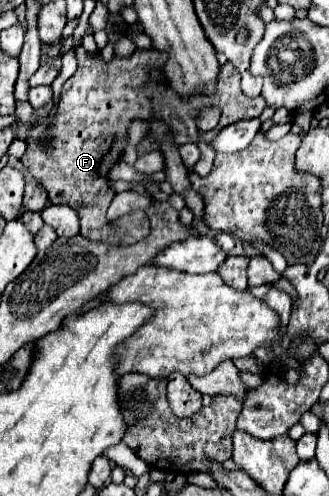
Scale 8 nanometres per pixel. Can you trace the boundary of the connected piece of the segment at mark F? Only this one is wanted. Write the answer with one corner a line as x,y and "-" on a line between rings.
77,46
75,58
77,58
77,64
79,64
77,72
63,84
59,110
57,110
57,116
55,116
53,154
43,152
41,136
43,136
45,124
37,124
29,130
29,136
25,140
29,146
27,146
27,154
21,158
21,162
35,176
35,180
39,180
45,186
45,190
49,192
49,200
53,204
69,204
71,208
75,208
79,212
81,234
91,238
91,240
107,240
107,234
111,234
111,232
105,232
105,224
107,224
105,212
107,212
111,198
113,198
113,192
107,186
109,184
107,174
109,174
109,166
113,166
119,160
119,156
123,154
123,148
125,148
125,142
127,142
127,126
133,118
149,120
151,108
153,108
155,114
159,118
163,118
165,124
171,128
171,132
175,136
175,144
179,146
179,144
187,144
187,142
199,142
201,132
197,128
197,118
199,118
201,108
205,108
205,106
219,106
219,110
221,110
221,120
219,120
217,128
213,130
213,136
217,136
227,124
233,124
233,122
243,120
243,118
257,118
265,108
265,102
263,102
261,96
249,98
249,96
241,94
241,86
239,86
241,74
229,62
221,66
219,88
215,90
215,94
211,98
197,96
189,102
181,102
179,96
169,86
157,86
155,82
149,82
149,66
161,68
163,62
165,62
165,56
157,54
157,50
135,50
131,56
117,56
115,54
109,62
105,62
99,52
89,54
89,52
85,52
83,46

